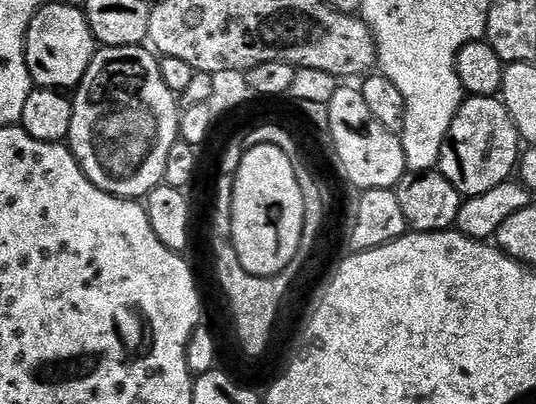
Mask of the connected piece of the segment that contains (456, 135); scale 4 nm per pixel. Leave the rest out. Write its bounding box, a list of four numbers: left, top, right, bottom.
[436,96,520,199]

